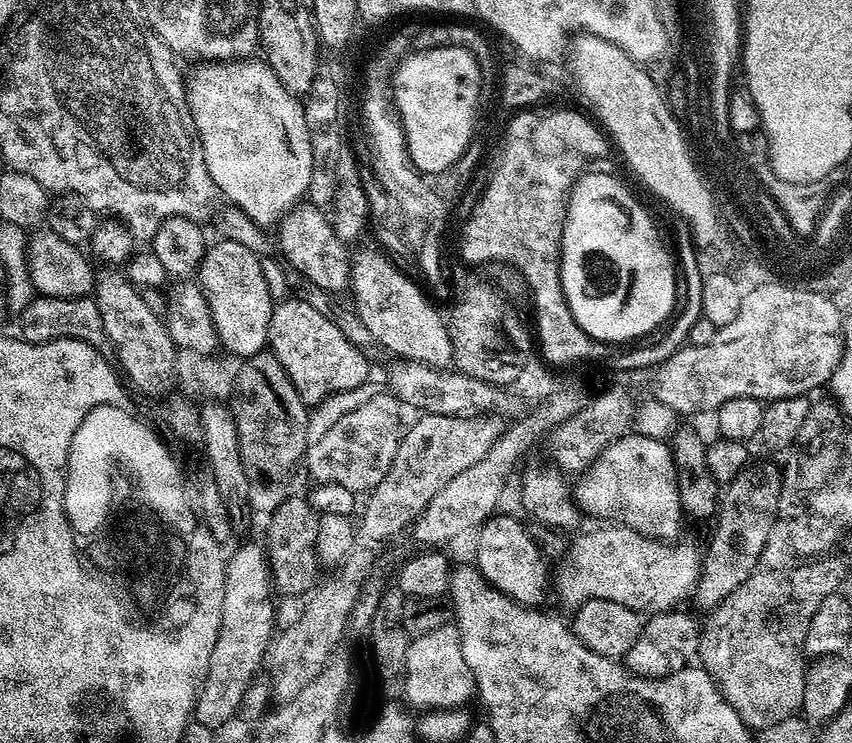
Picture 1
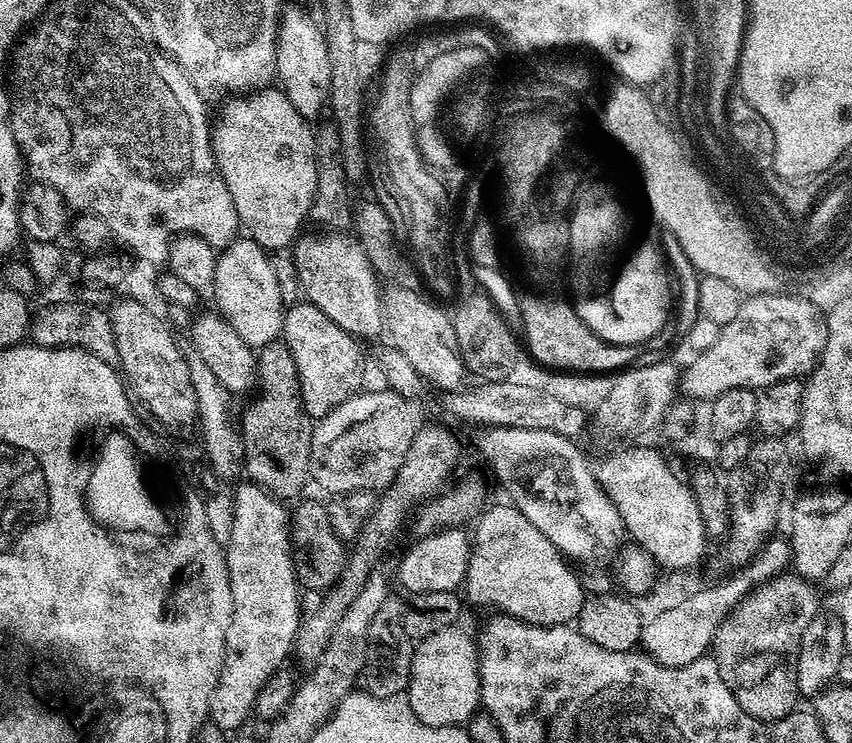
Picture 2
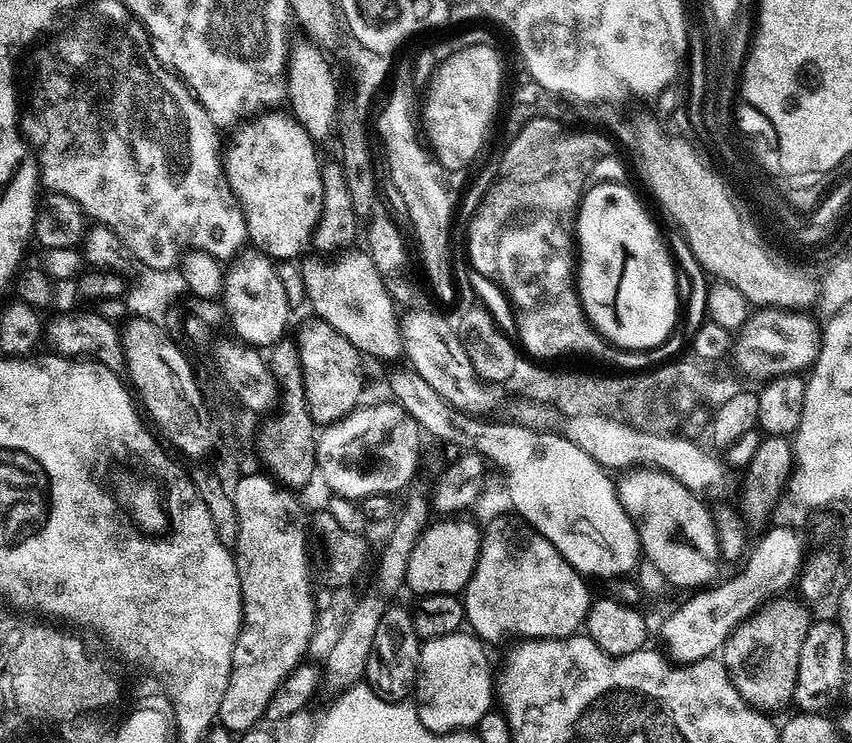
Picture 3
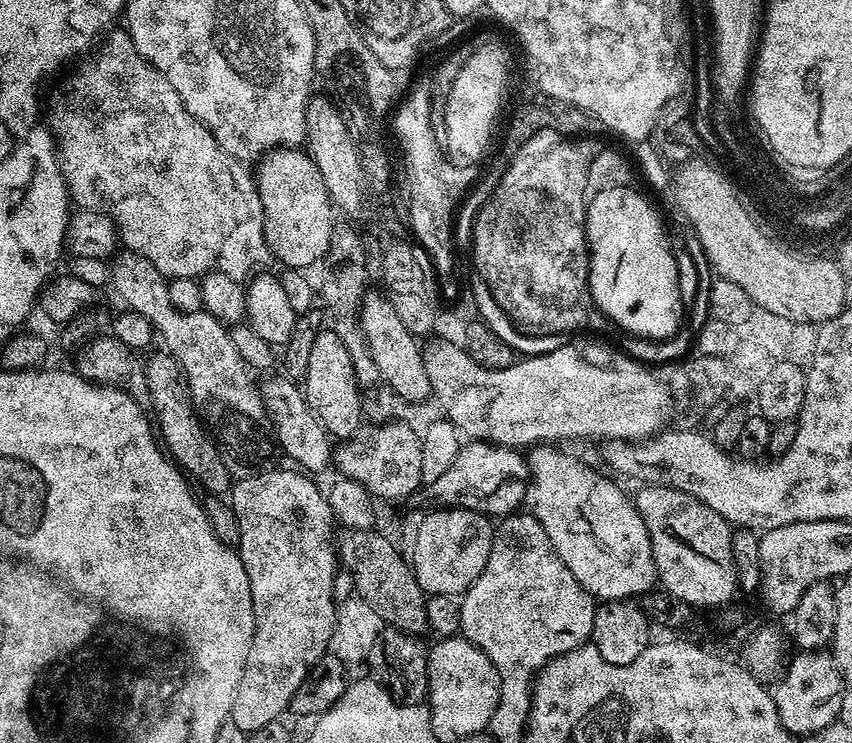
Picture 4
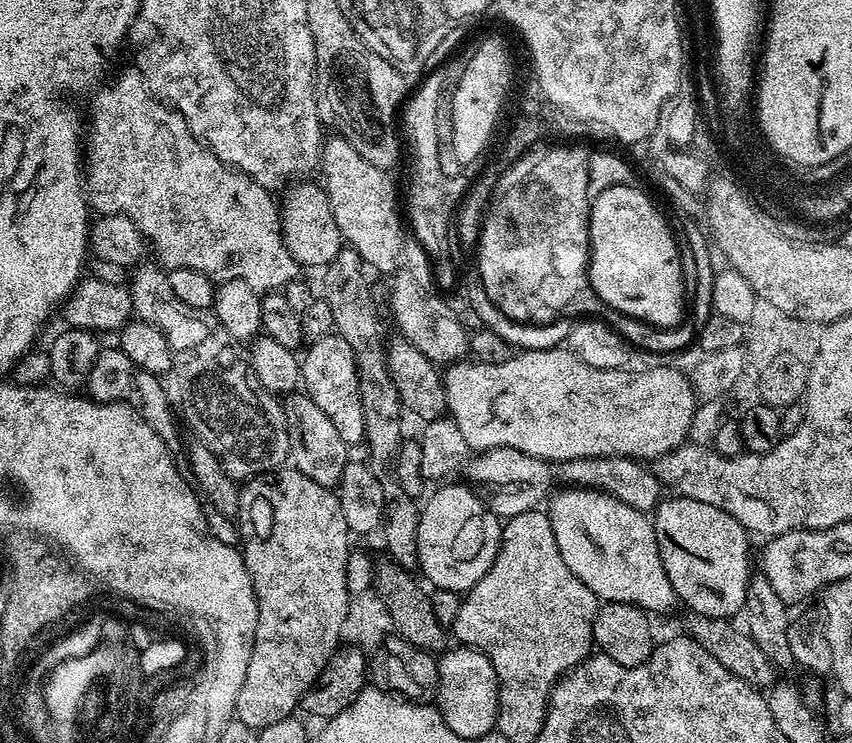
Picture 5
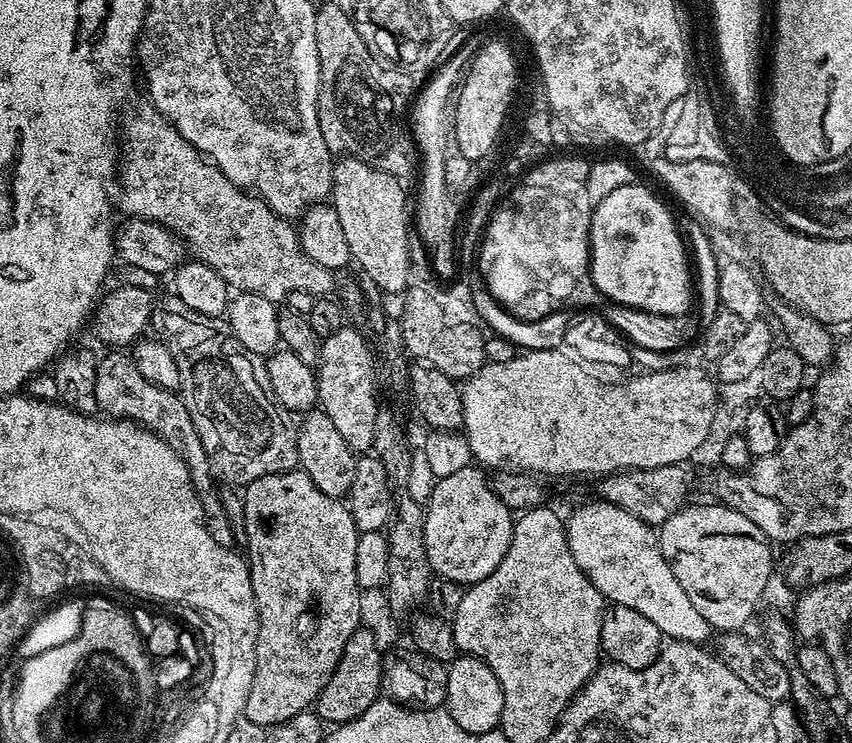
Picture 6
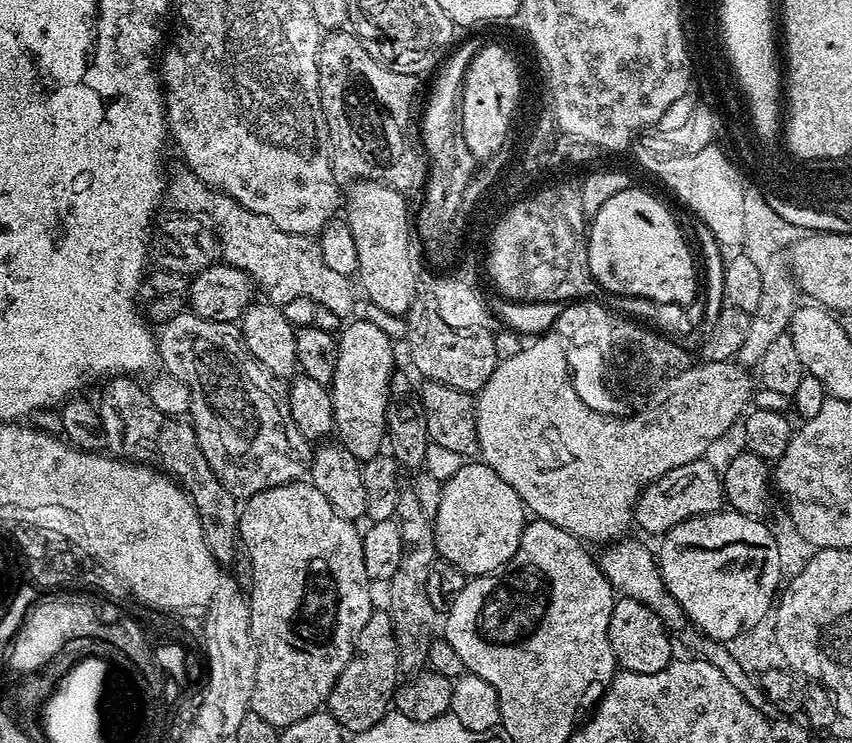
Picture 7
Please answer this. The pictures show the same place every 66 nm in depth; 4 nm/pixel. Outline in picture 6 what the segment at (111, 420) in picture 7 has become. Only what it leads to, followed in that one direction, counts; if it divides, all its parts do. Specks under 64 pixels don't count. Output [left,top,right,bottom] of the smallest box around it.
[94,350,233,546]

